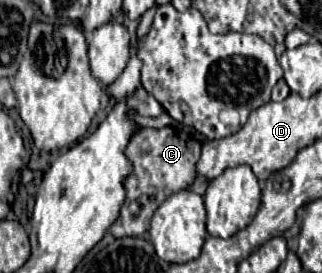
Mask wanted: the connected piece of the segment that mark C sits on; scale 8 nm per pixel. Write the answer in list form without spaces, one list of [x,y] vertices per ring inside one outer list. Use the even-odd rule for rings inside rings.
[[[141,127],[129,141],[129,159],[133,161],[133,173],[125,181],[127,199],[121,207],[119,219],[111,225],[111,233],[115,237],[139,237],[149,229],[149,221],[161,201],[171,193],[187,189],[197,179],[197,161],[201,157],[201,143],[173,127],[163,129],[147,129]]]

